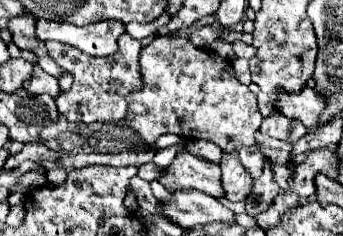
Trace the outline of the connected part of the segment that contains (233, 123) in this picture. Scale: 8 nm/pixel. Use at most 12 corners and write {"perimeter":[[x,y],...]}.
{"perimeter":[[185,37],[141,49],[133,145],[209,139],[253,179],[255,95]]}

